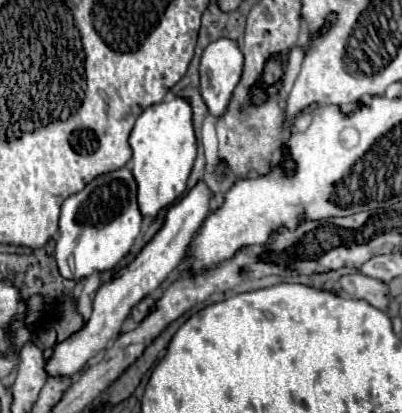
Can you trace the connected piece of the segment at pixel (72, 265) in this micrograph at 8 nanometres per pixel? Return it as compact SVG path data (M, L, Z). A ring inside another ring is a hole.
M128 166L102 174L88 182L84 190L72 194L62 204L60 238L56 242L56 262L64 278L80 280L94 270L112 270L134 244L142 228L142 214L136 198L138 186Z

